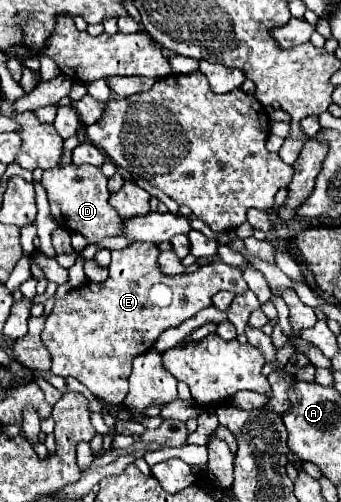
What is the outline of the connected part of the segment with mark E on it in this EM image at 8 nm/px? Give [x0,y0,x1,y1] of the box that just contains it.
[42,242,248,406]

